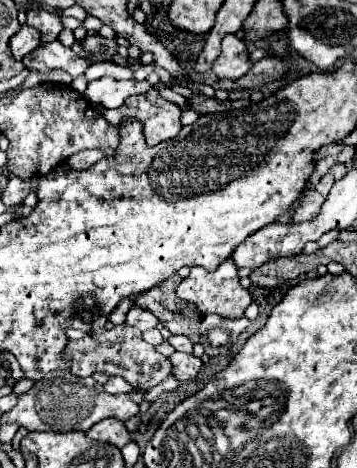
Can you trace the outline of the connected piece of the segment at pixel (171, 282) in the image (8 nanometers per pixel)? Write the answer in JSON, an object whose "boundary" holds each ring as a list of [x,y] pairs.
{"boundary":[[[173,274],[171,278],[161,282],[157,288],[151,288],[149,292],[143,292],[141,296],[133,297],[133,302],[136,306],[151,310],[159,318],[161,326],[167,328],[171,334],[183,334],[193,344],[197,344],[201,316],[195,310],[195,306],[177,298],[175,288],[179,284],[181,284],[179,274]]]}

